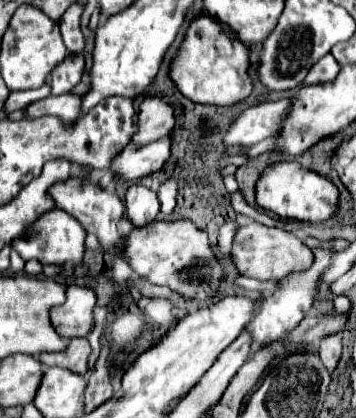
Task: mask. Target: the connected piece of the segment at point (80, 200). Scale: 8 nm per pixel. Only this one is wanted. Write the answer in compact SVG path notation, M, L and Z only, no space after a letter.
M66 179L66 183L54 183L54 187L50 187L50 197L54 199L56 209L62 209L74 219L78 219L86 233L96 235L106 249L112 249L124 241L124 237L116 229L116 223L124 211L124 205L116 193L108 193L94 181L78 183L78 179Z

